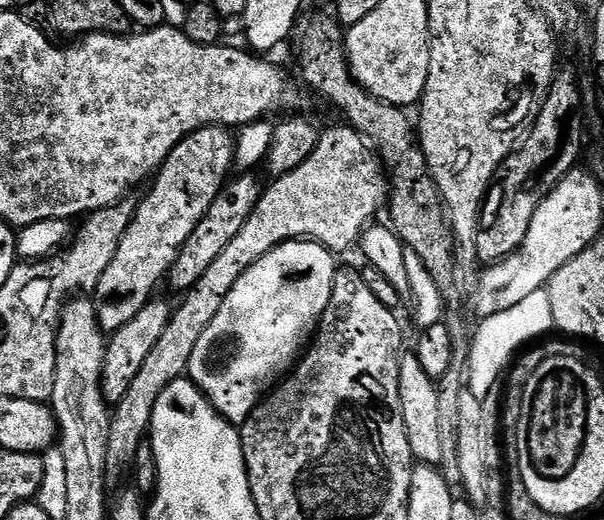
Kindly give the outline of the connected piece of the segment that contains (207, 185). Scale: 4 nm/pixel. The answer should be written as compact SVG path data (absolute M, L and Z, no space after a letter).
M219 125L204 126L189 134L165 157L165 165L152 179L149 195L136 203L131 224L119 240L115 260L107 264L107 272L103 272L97 285L95 305L102 330L112 332L123 328L151 301L153 289L160 282L162 285L187 236L195 232L195 224L215 204L215 196L225 187L234 166L234 131Z

